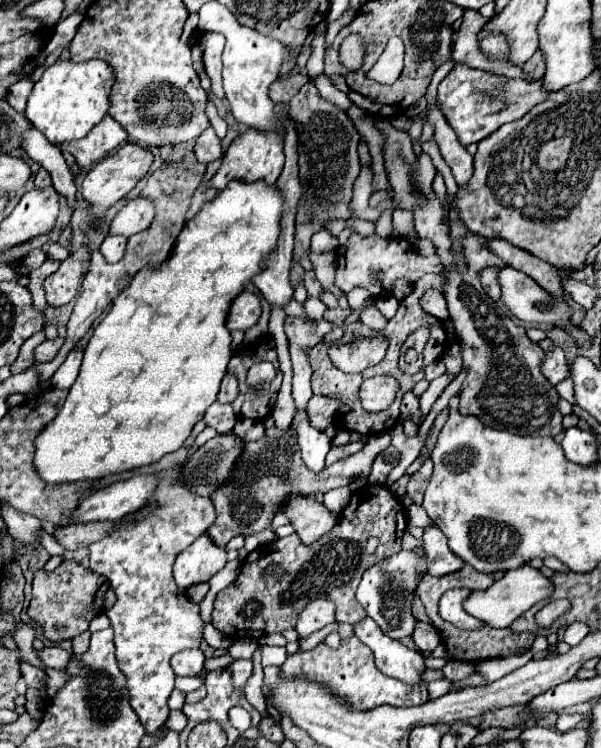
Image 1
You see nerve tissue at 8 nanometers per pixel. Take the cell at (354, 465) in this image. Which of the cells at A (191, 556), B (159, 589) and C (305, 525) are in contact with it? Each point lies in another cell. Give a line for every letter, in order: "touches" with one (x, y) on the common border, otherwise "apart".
A: touches (214, 542)
B: touches (215, 513)
C: touches (296, 493)

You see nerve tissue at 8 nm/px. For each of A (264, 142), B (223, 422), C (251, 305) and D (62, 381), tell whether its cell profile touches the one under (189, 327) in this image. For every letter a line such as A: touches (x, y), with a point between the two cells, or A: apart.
A: touches (247, 181)
B: touches (208, 407)
C: touches (228, 311)
D: touches (78, 371)

